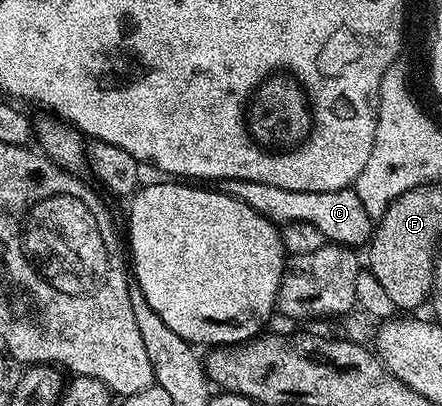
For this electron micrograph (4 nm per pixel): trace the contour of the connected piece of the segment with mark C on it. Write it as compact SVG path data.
M221 180L218 188L227 196L238 198L238 202L246 202L246 206L250 206L250 210L258 210L258 214L262 214L262 218L271 220L277 226L309 224L316 227L317 230L322 230L325 241L343 244L345 248L353 250L359 249L359 244L367 245L372 239L374 218L370 214L366 214L355 187L303 192L302 190L282 190L282 186L270 186L266 182Z

